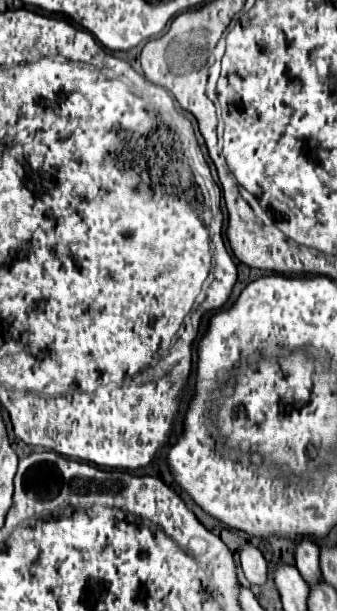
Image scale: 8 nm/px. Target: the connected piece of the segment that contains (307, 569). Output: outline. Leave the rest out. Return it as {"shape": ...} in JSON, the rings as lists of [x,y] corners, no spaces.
{"shape":[[[296,540],[294,560],[296,560],[296,568],[300,570],[300,574],[304,576],[306,582],[310,582],[310,578],[314,578],[314,574],[320,574],[320,570],[318,570],[318,546],[314,542]]]}

